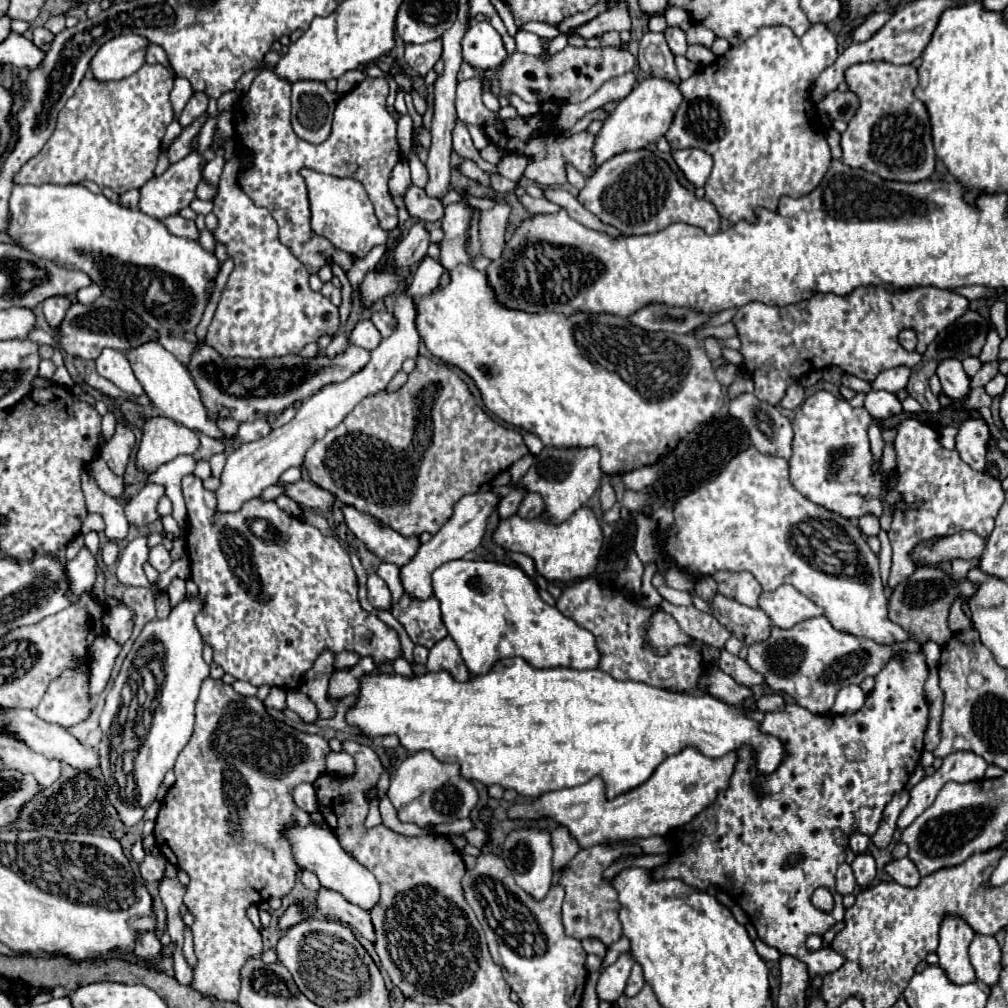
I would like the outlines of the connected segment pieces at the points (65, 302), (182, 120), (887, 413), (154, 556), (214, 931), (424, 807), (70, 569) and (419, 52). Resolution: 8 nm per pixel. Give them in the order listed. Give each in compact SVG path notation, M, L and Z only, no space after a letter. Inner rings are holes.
M65 296L47 298L47 300L43 302L43 314L45 314L49 326L51 326L55 332L59 332L59 324L63 322L63 316L65 316L65 312L67 312L69 306L71 306L71 302L69 302L69 298L65 298Z
M195 92L193 94L193 98L187 102L187 106L183 108L183 112L181 112L181 116L179 116L179 124L183 126L183 128L187 128L187 126L191 126L205 110L207 110L207 104L209 104L209 98L207 98L207 94L203 94L203 92Z
M871 390L865 398L865 408L875 420L885 420L903 412L899 398L887 390Z
M159 544L159 546L155 546L155 548L149 550L149 564L151 564L157 572L169 570L171 558L169 558L169 552L163 548L163 544Z
M211 676L207 680L203 680L201 684L201 694L199 694L199 700L197 700L197 708L195 708L195 730L193 730L193 736L191 740L187 742L187 746L179 752L177 756L177 762L175 762L175 776L177 776L177 782L169 788L165 800L161 802L161 812L155 820L155 842L157 842L157 848L161 850L161 854L173 864L177 866L179 870L185 870L191 878L189 886L187 886L187 892L185 892L185 898L183 898L183 904L187 906L187 910L193 914L193 926L191 926L191 932L193 932L193 942L195 942L195 956L197 956L197 966L193 970L193 988L201 994L207 994L207 996L213 996L217 1000L229 1000L229 1002L237 1002L239 998L239 972L243 968L243 964L253 958L253 956L259 956L263 952L263 944L261 944L261 934L259 930L249 930L249 918L247 918L247 908L253 906L253 904L261 904L265 902L269 896L287 896L295 884L295 876L299 872L299 866L295 864L295 858L291 854L291 844L287 842L287 838L281 834L283 826L289 826L289 824L309 824L309 814L299 810L291 798L291 790L293 786L301 784L301 782L313 782L319 774L325 772L325 756L331 752L329 744L325 738L321 736L309 736L309 734L303 734L279 720L275 720L273 716L269 716L269 712L265 710L263 702L259 702L257 698L245 698L241 694L237 694L233 690L233 686L227 684L227 688L223 688L223 680L213 680Z
M431 752L411 754L391 774L391 788L387 792L401 822L413 822L417 826L445 824L459 818L467 818L477 804L475 786L459 772L459 764L445 764ZM435 796L435 802L433 802Z
M83 546L81 552L77 554L75 560L67 562L67 580L69 580L69 588L67 588L67 598L75 604L75 600L79 600L79 596L83 596L83 592L91 590L93 582L95 582L95 556L89 554L89 550Z
M433 40L427 44L407 44L405 46L405 62L419 74L425 76L435 62L441 58L441 40Z

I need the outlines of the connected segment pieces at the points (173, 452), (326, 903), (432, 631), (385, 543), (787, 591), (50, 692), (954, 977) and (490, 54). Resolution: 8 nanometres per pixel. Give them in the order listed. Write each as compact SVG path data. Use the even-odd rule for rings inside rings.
M163 416L151 418L145 422L145 428L143 428L143 440L141 440L141 446L137 452L137 464L141 470L155 472L165 462L169 462L181 454L193 454L197 448L199 448L199 440L193 430L189 430L169 418L163 418Z
M319 888L317 898L315 898L315 910L325 918L349 924L351 928L359 930L369 942L375 942L375 932L373 932L369 912L347 902L343 896L339 896L339 892Z
M405 592L401 600L391 608L391 614L405 626L413 644L433 648L449 634L441 620L439 600L435 600L435 596L419 600Z
M343 506L341 512L343 512L349 532L359 542L363 542L369 552L379 556L381 562L389 562L389 564L395 564L401 568L411 562L411 558L415 556L415 552L421 546L419 536L415 536L415 534L403 536L403 534L395 532L393 528L385 526L383 522L375 520L373 516L359 512L357 508Z
M779 586L773 592L761 592L759 608L769 616L773 626L793 628L795 624L821 616L823 610L791 586Z
M75 660L77 668L67 668L59 680L53 680L37 706L37 716L49 724L75 726L91 716L89 696L89 664Z
M947 916L941 924L941 940L937 948L939 966L943 972L947 972L947 978L953 984L969 984L977 980L967 954L973 936L975 932L969 928L969 924L957 916Z
M489 20L473 22L461 40L461 48L463 60L477 70L493 70L507 58L503 38Z

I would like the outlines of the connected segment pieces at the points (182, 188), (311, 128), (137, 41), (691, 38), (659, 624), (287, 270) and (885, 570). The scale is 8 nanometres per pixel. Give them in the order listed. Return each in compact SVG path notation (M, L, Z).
M211 146L209 150L205 150L203 154L197 154L197 152L191 152L189 156L185 156L181 162L177 164L171 164L169 170L161 176L161 178L151 178L143 188L141 188L141 200L139 200L139 208L151 216L151 218L157 218L157 220L163 220L167 216L173 216L173 214L179 214L179 210L187 208L193 198L195 198L195 188L201 180L201 174L199 174L199 166L201 162L205 160L213 160L215 156L215 148Z
M313 80L295 82L291 110L291 124L295 134L311 144L327 140L337 100L339 96L329 92L325 84Z
M137 34L107 40L91 60L89 74L99 82L123 80L145 64L145 48L149 40Z
M693 24L689 30L687 30L687 44L701 44L701 46L711 46L715 40L715 34L711 30L707 30L705 26L699 26L699 24Z
M657 612L651 618L651 628L647 632L647 644L657 652L665 654L677 644L689 644L691 640L681 632L675 618L667 612Z
M239 156L227 160L219 182L219 194L213 200L213 214L219 224L213 232L219 244L225 244L235 268L221 292L205 344L211 344L221 356L239 356L269 360L271 356L299 354L307 344L321 336L335 336L339 330L339 308L321 292L309 288L309 272L295 254L279 242L277 224L267 208L259 208L237 186Z
M885 530L879 532L879 542L881 542L881 554L879 554L879 560L881 560L881 580L883 580L883 586L885 586L885 594L889 598L891 590L887 588L887 578L889 578L889 568L891 568L891 544L889 544L889 538L887 538Z

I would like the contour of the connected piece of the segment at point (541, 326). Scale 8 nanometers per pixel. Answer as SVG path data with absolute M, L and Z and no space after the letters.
M423 258L407 286L407 294L415 298L415 322L427 350L469 374L481 390L485 406L495 416L539 436L547 448L595 446L601 450L601 470L605 474L627 474L663 460L725 402L703 340L695 336L645 332L627 318L611 314L573 314L567 318L555 312L527 314L507 310L497 302L485 272L461 264L453 268L449 286L437 292L441 274L443 266L439 260Z

